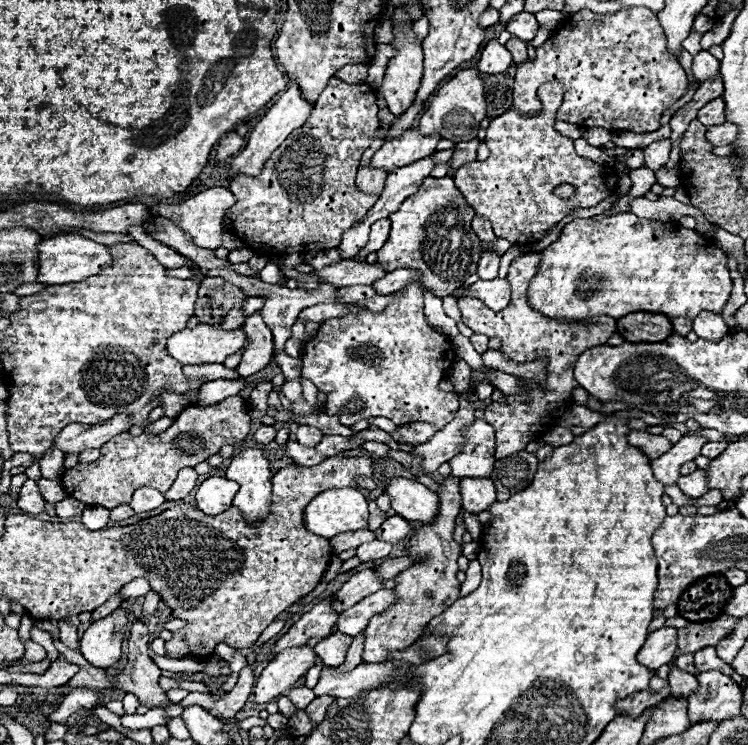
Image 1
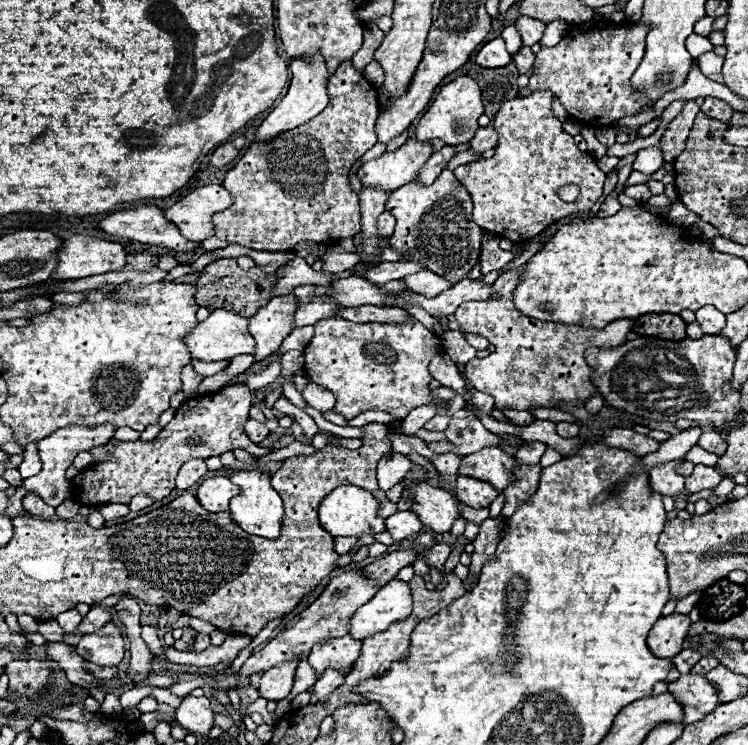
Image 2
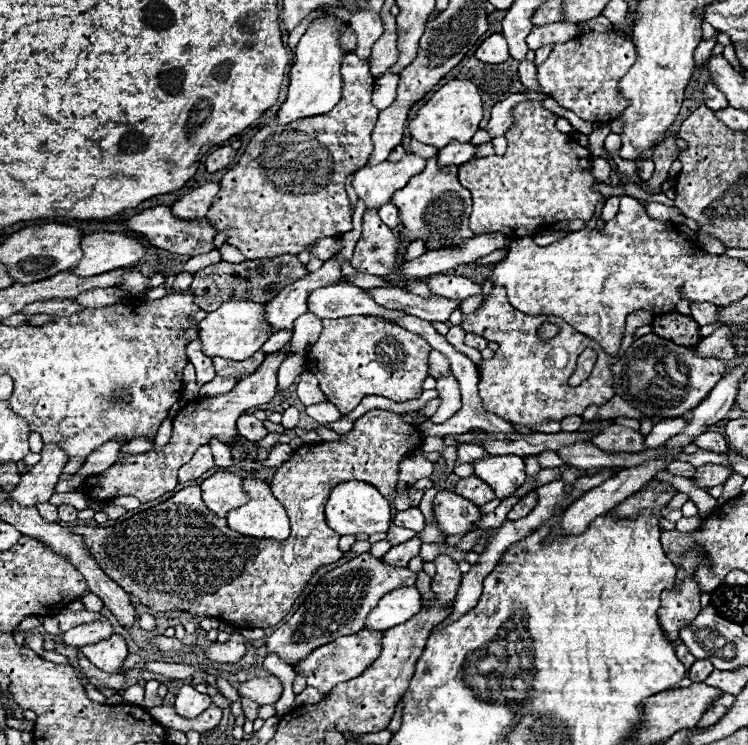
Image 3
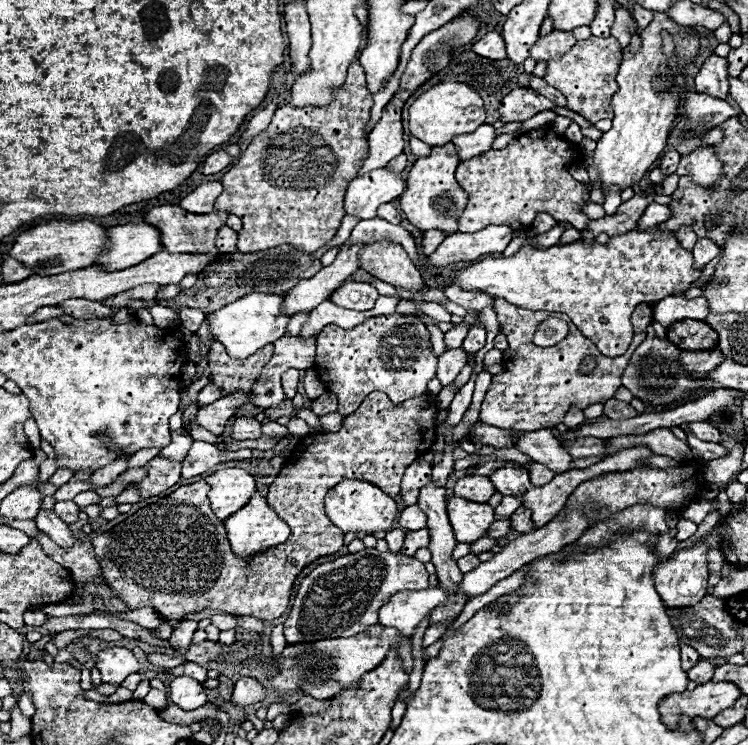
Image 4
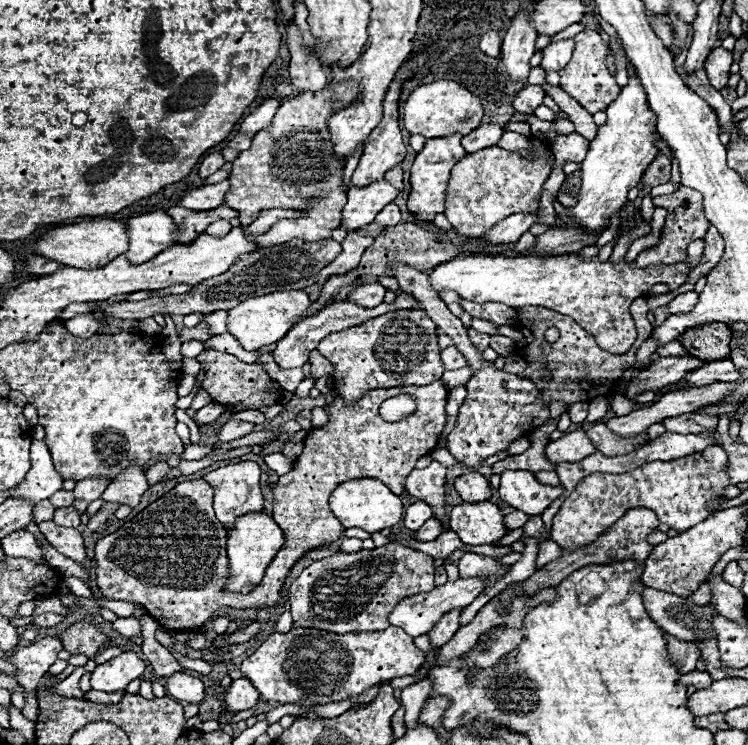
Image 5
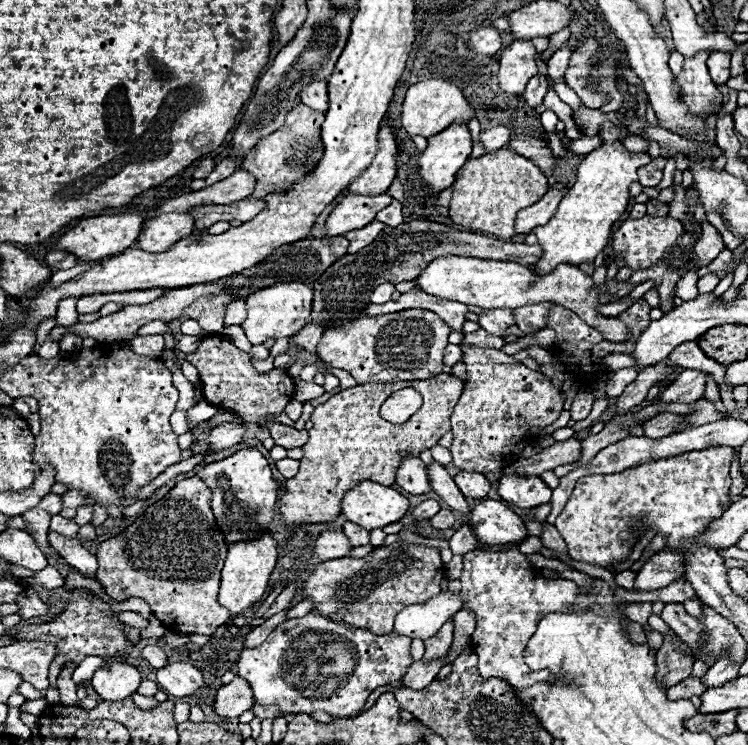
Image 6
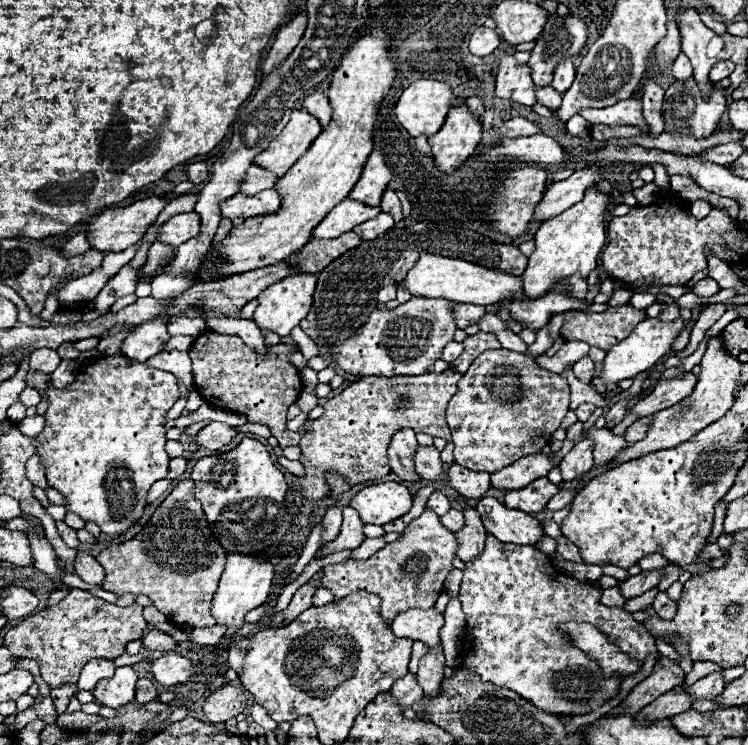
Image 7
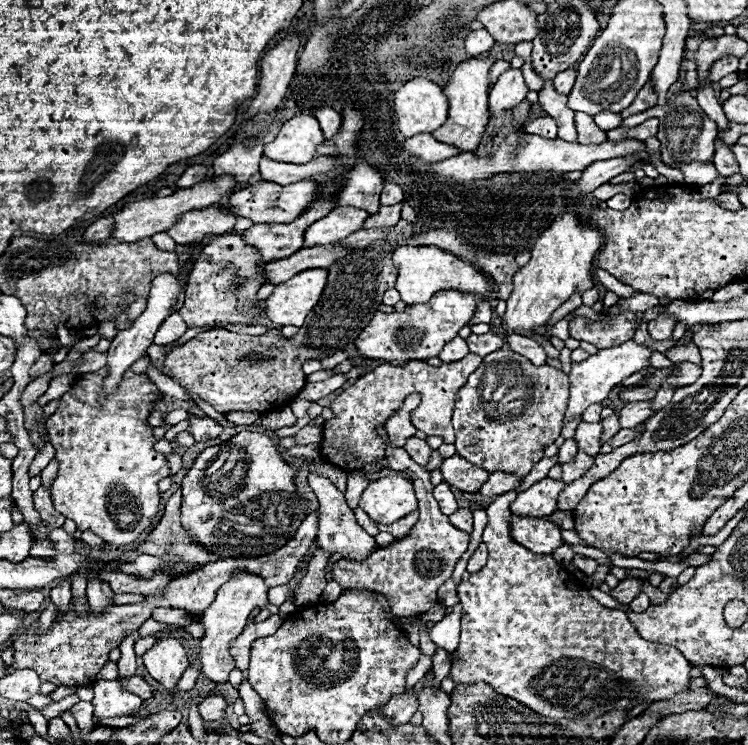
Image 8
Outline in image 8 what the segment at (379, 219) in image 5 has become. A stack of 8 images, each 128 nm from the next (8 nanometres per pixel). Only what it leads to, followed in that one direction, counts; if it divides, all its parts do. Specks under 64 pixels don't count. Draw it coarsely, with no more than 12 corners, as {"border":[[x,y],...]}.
{"border":[[384,182],[382,204],[398,204],[404,194],[396,184]]}

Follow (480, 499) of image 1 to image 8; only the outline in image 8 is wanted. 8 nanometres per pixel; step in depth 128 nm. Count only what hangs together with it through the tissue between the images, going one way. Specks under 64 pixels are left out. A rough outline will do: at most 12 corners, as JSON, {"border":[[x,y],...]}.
{"border":[[458,454],[446,458],[444,480],[462,492],[478,492],[488,472]]}

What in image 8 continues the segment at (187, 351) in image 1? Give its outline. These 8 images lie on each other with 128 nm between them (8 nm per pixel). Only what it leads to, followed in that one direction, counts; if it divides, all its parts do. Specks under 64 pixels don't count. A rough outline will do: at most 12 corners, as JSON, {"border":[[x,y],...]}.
{"border":[[304,270],[278,284],[266,316],[302,326],[318,304],[328,270]]}

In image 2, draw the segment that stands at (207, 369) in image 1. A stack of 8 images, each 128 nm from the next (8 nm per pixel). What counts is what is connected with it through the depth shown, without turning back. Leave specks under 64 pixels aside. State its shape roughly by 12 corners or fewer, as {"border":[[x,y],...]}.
{"border":[[192,364],[182,370],[182,392],[192,398],[202,376]]}

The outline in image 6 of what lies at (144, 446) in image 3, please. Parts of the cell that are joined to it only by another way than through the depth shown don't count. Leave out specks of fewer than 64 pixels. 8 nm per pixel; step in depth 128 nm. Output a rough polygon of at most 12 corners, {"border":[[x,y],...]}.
{"border":[[68,490],[60,498],[66,508],[78,508],[86,502],[82,492]]}

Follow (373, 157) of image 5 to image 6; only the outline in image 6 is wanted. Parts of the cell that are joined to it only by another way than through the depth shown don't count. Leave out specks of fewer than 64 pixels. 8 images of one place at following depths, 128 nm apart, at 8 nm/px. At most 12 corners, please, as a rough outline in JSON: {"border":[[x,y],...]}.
{"border":[[382,122],[378,152],[350,194],[376,196],[396,176],[396,142]]}

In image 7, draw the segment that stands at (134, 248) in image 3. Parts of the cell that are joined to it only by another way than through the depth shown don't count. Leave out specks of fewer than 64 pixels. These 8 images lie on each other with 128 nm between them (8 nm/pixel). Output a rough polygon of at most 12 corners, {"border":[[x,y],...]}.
{"border":[[200,214],[172,216],[158,232],[158,242],[174,248],[200,232]]}

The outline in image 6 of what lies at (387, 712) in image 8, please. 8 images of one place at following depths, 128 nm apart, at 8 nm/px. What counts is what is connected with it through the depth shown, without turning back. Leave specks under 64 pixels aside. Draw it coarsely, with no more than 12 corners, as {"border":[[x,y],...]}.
{"border":[[434,660],[414,662],[402,678],[410,690],[426,688],[446,666]]}

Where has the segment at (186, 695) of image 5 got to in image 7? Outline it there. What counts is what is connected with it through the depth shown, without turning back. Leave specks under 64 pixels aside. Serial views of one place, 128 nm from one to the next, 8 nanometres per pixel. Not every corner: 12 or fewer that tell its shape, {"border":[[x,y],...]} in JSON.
{"border":[[176,652],[152,662],[152,674],[164,688],[188,682],[192,664]]}

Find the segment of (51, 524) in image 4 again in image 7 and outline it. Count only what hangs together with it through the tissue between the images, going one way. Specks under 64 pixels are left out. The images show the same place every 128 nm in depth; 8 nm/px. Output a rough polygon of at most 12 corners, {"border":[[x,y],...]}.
{"border":[[86,552],[76,556],[76,574],[86,584],[104,582],[104,568]]}

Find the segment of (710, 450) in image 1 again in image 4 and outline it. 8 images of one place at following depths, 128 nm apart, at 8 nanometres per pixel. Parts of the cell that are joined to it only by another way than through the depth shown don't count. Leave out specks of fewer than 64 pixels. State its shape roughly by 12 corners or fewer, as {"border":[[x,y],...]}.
{"border":[[710,422],[682,424],[704,442],[720,442],[720,432]]}

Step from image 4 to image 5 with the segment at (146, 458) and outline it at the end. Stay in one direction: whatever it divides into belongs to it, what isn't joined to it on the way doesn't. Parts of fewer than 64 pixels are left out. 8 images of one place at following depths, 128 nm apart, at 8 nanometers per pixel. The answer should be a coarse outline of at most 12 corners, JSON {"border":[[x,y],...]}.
{"border":[[130,466],[102,494],[104,502],[138,506],[148,482]]}

